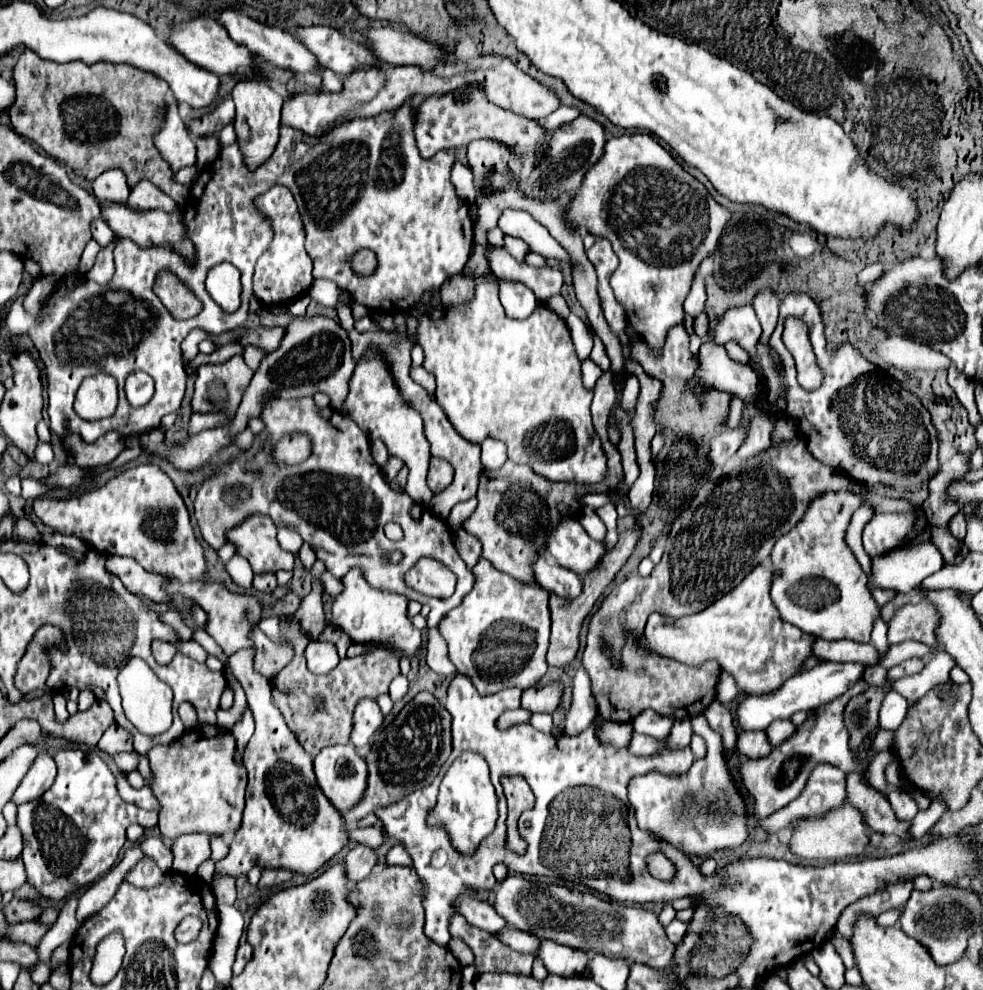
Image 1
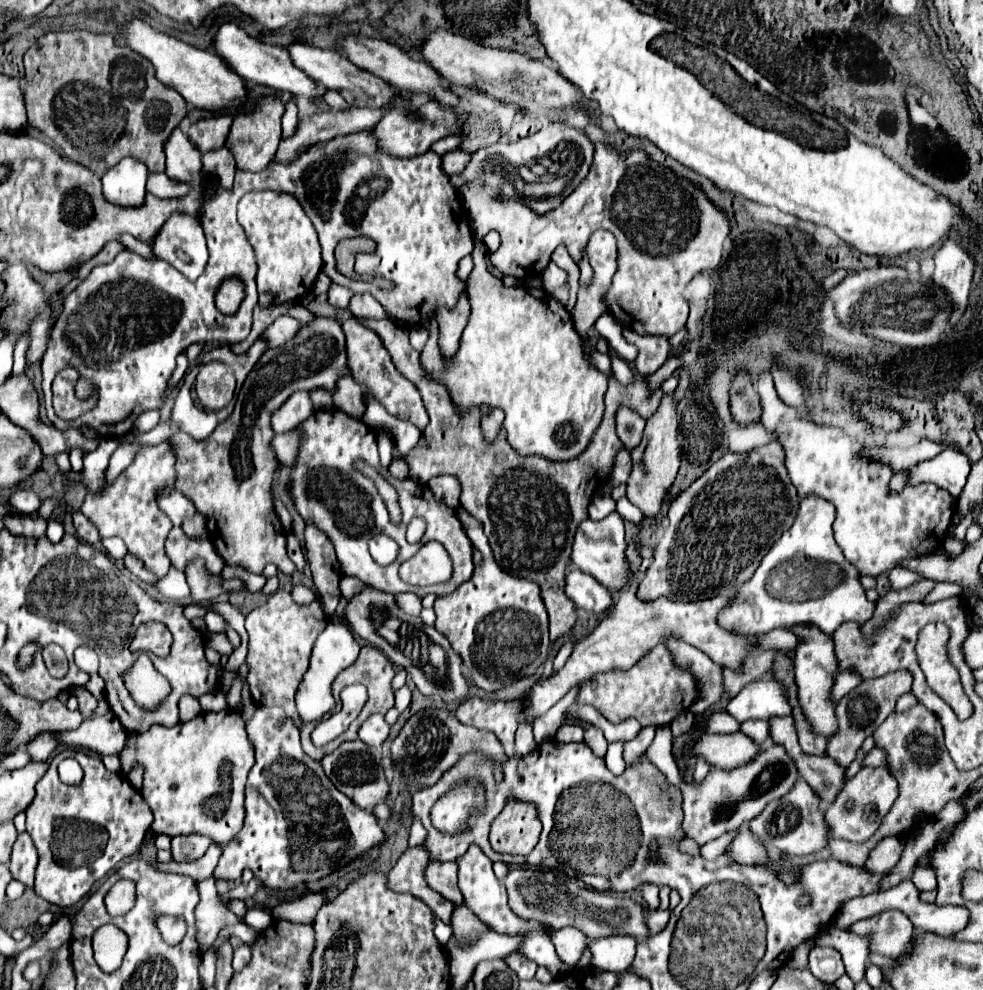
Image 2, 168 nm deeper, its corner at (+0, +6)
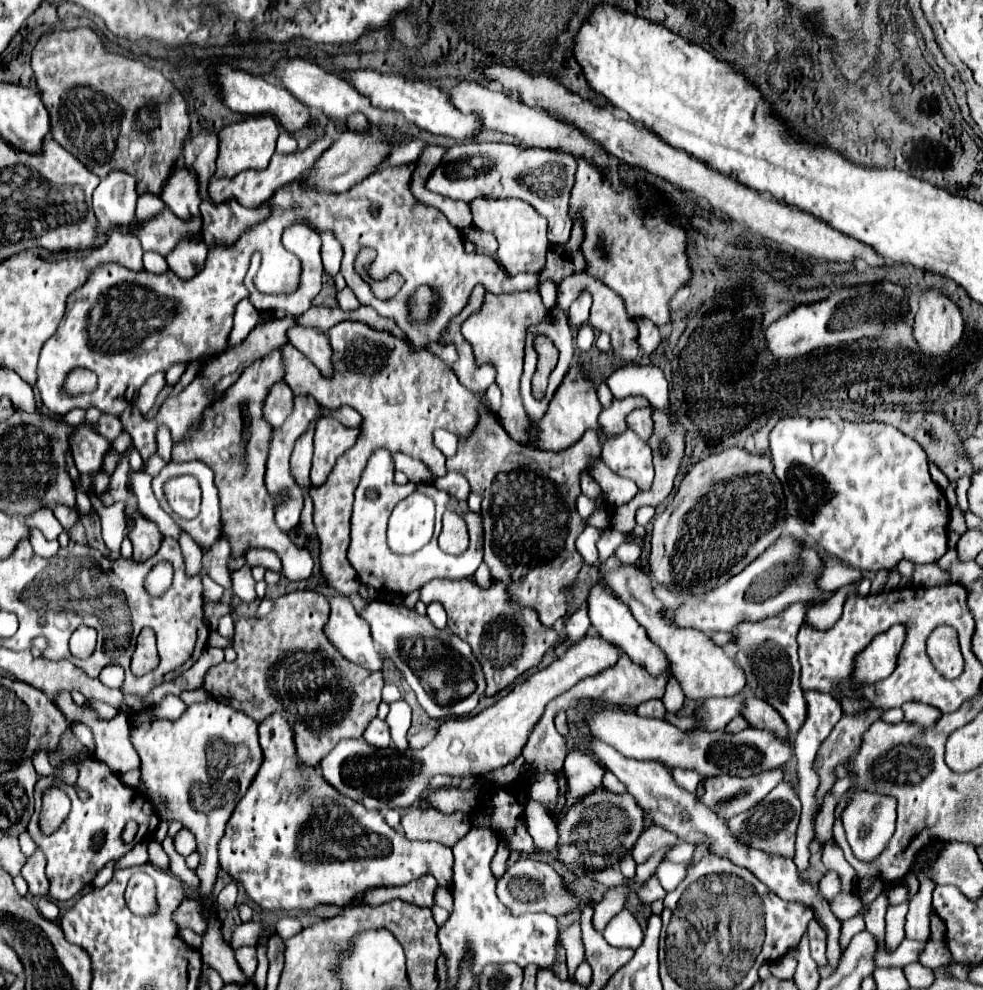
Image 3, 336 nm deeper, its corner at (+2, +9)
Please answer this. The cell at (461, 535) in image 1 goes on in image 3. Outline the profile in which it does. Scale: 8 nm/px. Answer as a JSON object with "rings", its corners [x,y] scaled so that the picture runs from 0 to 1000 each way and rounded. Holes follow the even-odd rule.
{"rings":[[[492,568],[484,576],[482,584],[488,593],[495,595],[498,592],[499,581],[495,571]]]}

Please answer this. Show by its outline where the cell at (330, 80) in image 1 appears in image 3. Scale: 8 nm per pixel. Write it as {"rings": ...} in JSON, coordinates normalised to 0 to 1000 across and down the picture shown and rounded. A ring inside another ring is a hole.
{"rings":[[[362,70],[362,72],[348,72],[346,78],[354,82],[364,94],[376,100],[376,104],[389,112],[403,112],[409,114],[409,118],[415,124],[425,126],[427,130],[433,130],[442,136],[452,136],[460,138],[464,142],[470,142],[474,138],[480,138],[488,132],[486,118],[484,114],[480,116],[470,116],[466,110],[456,100],[456,94],[446,92],[435,80],[417,80],[417,78],[407,78],[407,76],[391,76],[385,72],[376,70]]]}

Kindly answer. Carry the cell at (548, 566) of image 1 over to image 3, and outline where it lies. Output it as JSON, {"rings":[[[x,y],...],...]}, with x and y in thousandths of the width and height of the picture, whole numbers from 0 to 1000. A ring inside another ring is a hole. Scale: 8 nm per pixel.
{"rings":[[[602,591],[600,597],[598,597],[598,623],[604,631],[604,635],[621,649],[629,652],[637,662],[641,662],[641,666],[649,672],[655,672],[661,680],[669,682],[669,680],[675,680],[680,678],[680,672],[678,672],[678,664],[673,664],[673,658],[663,652],[663,647],[657,643],[657,637],[649,631],[649,627],[643,623],[641,615],[637,615],[637,611],[633,611],[621,597],[616,597],[612,591]]]}

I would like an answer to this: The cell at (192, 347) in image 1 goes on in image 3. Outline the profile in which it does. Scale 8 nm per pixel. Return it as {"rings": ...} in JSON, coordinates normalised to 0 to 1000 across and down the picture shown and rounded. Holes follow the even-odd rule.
{"rings":[[[159,377],[159,379],[153,381],[153,385],[149,385],[146,393],[140,395],[140,399],[138,399],[138,411],[142,413],[144,419],[149,419],[149,417],[155,413],[159,401],[161,401],[161,397],[165,395],[167,389],[169,389],[167,377]]]}

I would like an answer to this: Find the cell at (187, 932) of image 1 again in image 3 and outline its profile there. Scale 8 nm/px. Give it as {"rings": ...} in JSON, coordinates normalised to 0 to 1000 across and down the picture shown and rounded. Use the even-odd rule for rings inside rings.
{"rings":[[[136,882],[128,898],[128,914],[140,926],[155,926],[161,922],[159,894],[149,882]]]}

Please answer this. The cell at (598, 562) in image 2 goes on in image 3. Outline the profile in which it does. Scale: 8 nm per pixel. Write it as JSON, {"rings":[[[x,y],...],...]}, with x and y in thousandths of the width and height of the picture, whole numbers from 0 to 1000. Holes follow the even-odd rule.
{"rings":[[[596,530],[596,534],[592,536],[592,540],[586,546],[588,559],[592,561],[596,571],[606,573],[612,579],[614,589],[643,617],[645,625],[657,635],[661,647],[673,656],[673,660],[678,662],[678,666],[682,670],[682,680],[692,690],[696,702],[704,708],[718,708],[722,704],[745,704],[747,700],[753,700],[759,692],[759,684],[757,684],[755,676],[751,672],[747,672],[747,668],[734,658],[734,654],[724,649],[724,645],[720,645],[714,637],[702,635],[702,633],[690,633],[690,631],[678,627],[678,623],[673,621],[675,611],[665,601],[661,585],[653,577],[653,573],[637,571],[637,569],[629,567],[627,561],[619,563],[616,567],[610,567],[610,561],[606,555],[610,540],[612,540],[612,534]]]}

